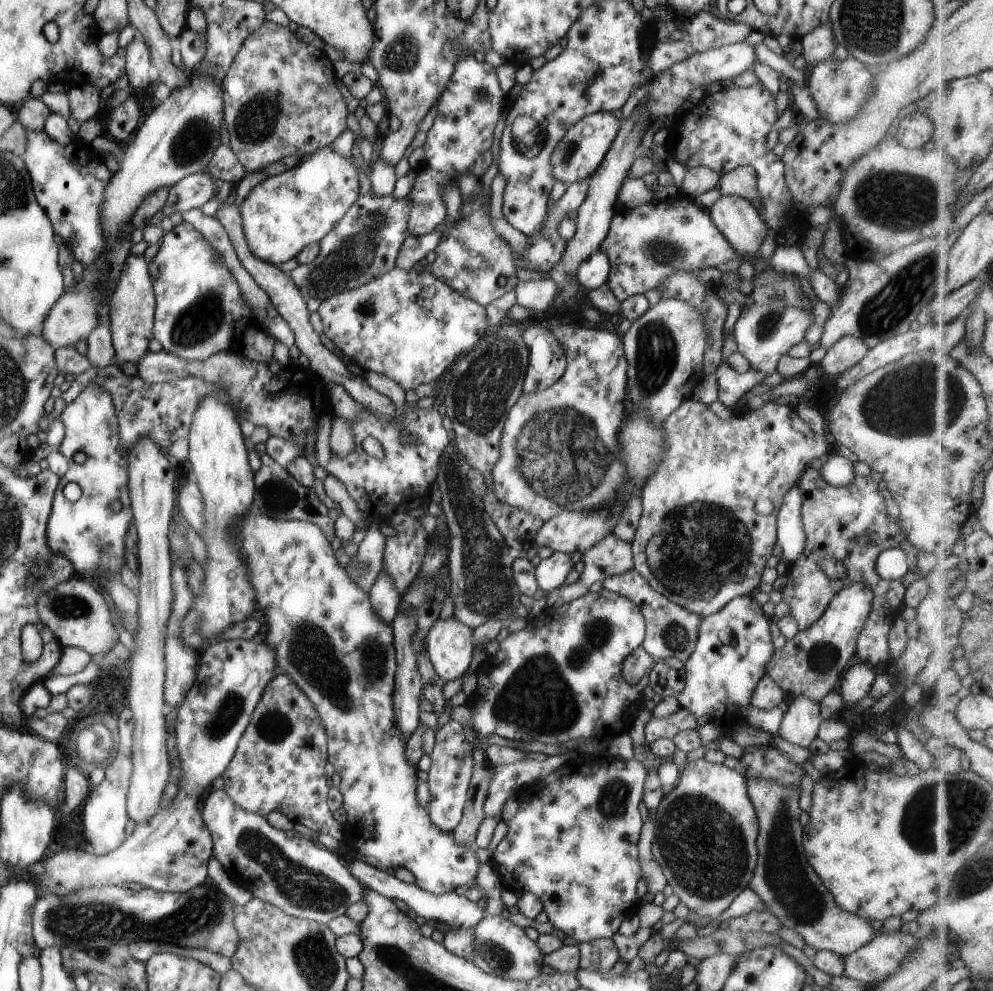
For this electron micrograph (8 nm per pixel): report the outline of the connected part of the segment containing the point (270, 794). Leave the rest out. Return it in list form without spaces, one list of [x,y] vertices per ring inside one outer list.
[[[286,673],[274,675],[264,687],[264,692],[261,694],[260,700],[257,702],[257,705],[253,710],[250,722],[240,737],[236,752],[234,753],[232,760],[228,763],[226,770],[221,774],[220,780],[224,782],[223,789],[226,791],[226,794],[228,794],[238,806],[241,806],[248,812],[256,813],[265,817],[268,813],[276,811],[285,814],[285,816],[292,820],[292,822],[304,824],[304,826],[307,826],[316,832],[320,832],[320,834],[329,834],[339,842],[346,841],[346,830],[342,824],[334,819],[334,816],[332,815],[333,812],[330,810],[328,804],[327,796],[330,787],[328,786],[328,776],[324,770],[326,762],[329,761],[328,751],[327,732],[315,706],[309,701],[309,698],[304,692],[302,692],[302,689]]]

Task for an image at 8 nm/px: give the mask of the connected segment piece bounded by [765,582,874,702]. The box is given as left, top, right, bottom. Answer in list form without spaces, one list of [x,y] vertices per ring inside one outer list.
[[[863,582],[850,583],[841,588],[828,603],[824,614],[807,629],[798,631],[794,638],[779,649],[775,649],[766,667],[766,674],[785,692],[787,701],[806,695],[813,701],[822,701],[830,691],[838,691],[844,671],[855,661],[855,652],[859,634],[869,617],[874,593]]]

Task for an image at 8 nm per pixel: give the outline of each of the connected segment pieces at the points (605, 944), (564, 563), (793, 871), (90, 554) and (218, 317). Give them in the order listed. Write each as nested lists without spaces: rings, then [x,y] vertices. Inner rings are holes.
[[[612,938],[592,939],[579,944],[581,950],[580,969],[587,971],[609,971],[619,959],[619,950]]]
[[[554,551],[552,556],[535,561],[535,575],[539,587],[549,593],[551,590],[565,587],[566,576],[575,563],[569,554]]]
[[[748,779],[747,789],[759,824],[759,857],[749,888],[758,894],[767,910],[777,916],[784,927],[798,932],[806,944],[817,951],[832,951],[844,958],[870,942],[878,934],[871,922],[842,910],[825,882],[807,862],[805,831],[799,820],[800,787],[795,789],[765,779]]]
[[[91,384],[81,391],[77,397],[67,403],[67,407],[61,413],[61,421],[65,426],[65,435],[57,450],[62,453],[69,462],[69,470],[59,478],[59,483],[53,498],[51,511],[48,517],[46,529],[46,548],[60,557],[66,557],[74,565],[76,576],[88,579],[97,573],[109,573],[110,575],[121,576],[121,568],[124,566],[125,539],[133,518],[131,511],[131,498],[129,495],[129,460],[126,458],[124,445],[121,443],[119,435],[119,420],[113,398],[98,385]],[[76,452],[84,452],[86,460],[82,463],[74,461]],[[68,482],[76,482],[80,486],[82,493],[76,502],[68,501],[62,491]],[[114,500],[119,500],[121,509],[114,512],[110,509],[110,504]]]
[[[186,221],[165,233],[161,241],[158,253],[148,265],[155,292],[154,339],[163,346],[163,350],[187,361],[203,361],[220,351],[241,349],[249,341],[242,338],[244,330],[255,323],[259,324],[259,321],[256,321],[250,306],[244,301],[240,286],[224,261],[213,253],[213,247],[206,237]]]

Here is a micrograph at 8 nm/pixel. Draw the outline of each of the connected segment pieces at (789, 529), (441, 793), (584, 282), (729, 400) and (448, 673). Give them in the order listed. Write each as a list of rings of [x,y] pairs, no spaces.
[[[796,484],[785,492],[777,514],[776,542],[782,548],[782,569],[790,566],[800,556],[805,546],[801,506],[801,492]]]
[[[452,718],[446,721],[446,724],[440,727],[438,733],[435,734],[435,746],[430,754],[432,764],[427,772],[431,800],[426,810],[432,822],[443,831],[453,831],[462,820],[467,790],[469,789],[468,784],[470,784],[472,767],[474,766],[473,748],[464,734],[463,724]]]
[[[598,250],[580,263],[576,278],[584,290],[591,291],[607,282],[611,270],[608,255]]]
[[[724,360],[718,365],[718,370],[715,370],[718,377],[717,400],[726,406],[727,411],[732,412],[743,402],[745,395],[754,385],[763,382],[766,375],[752,368],[744,374],[738,374],[728,363]]]
[[[454,617],[432,623],[425,640],[435,671],[445,682],[462,677],[470,668],[474,650],[473,630]]]

